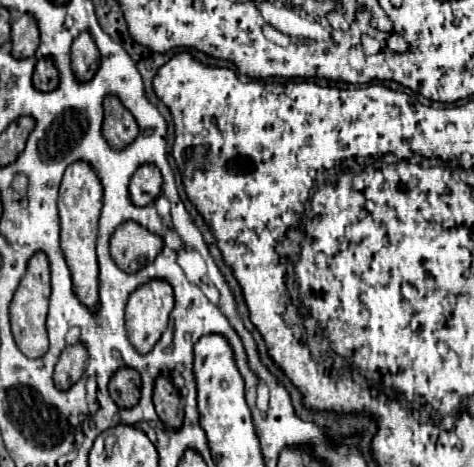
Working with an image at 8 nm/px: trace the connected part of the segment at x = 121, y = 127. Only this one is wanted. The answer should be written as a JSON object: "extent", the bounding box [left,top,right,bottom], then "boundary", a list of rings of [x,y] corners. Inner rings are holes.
{"extent":[103,96,139,148],"boundary":[[[105,96],[103,108],[105,108],[105,122],[103,122],[105,140],[113,148],[129,146],[139,134],[139,126],[133,114],[121,104],[117,96]]]}

